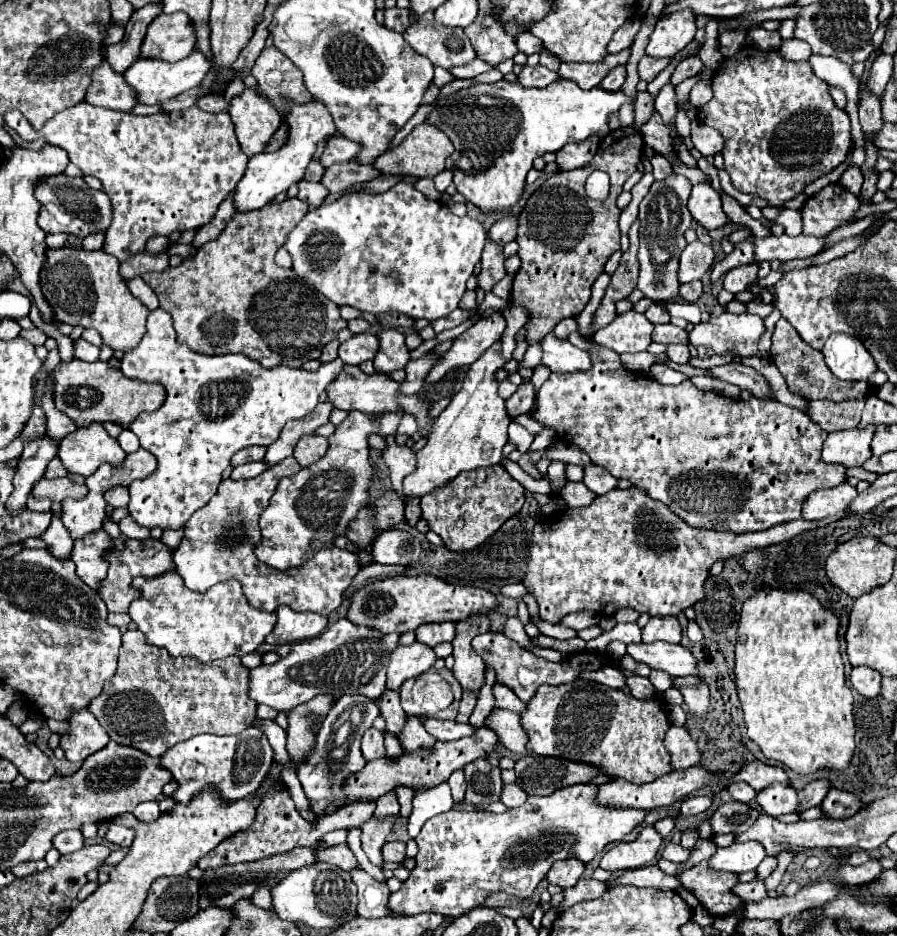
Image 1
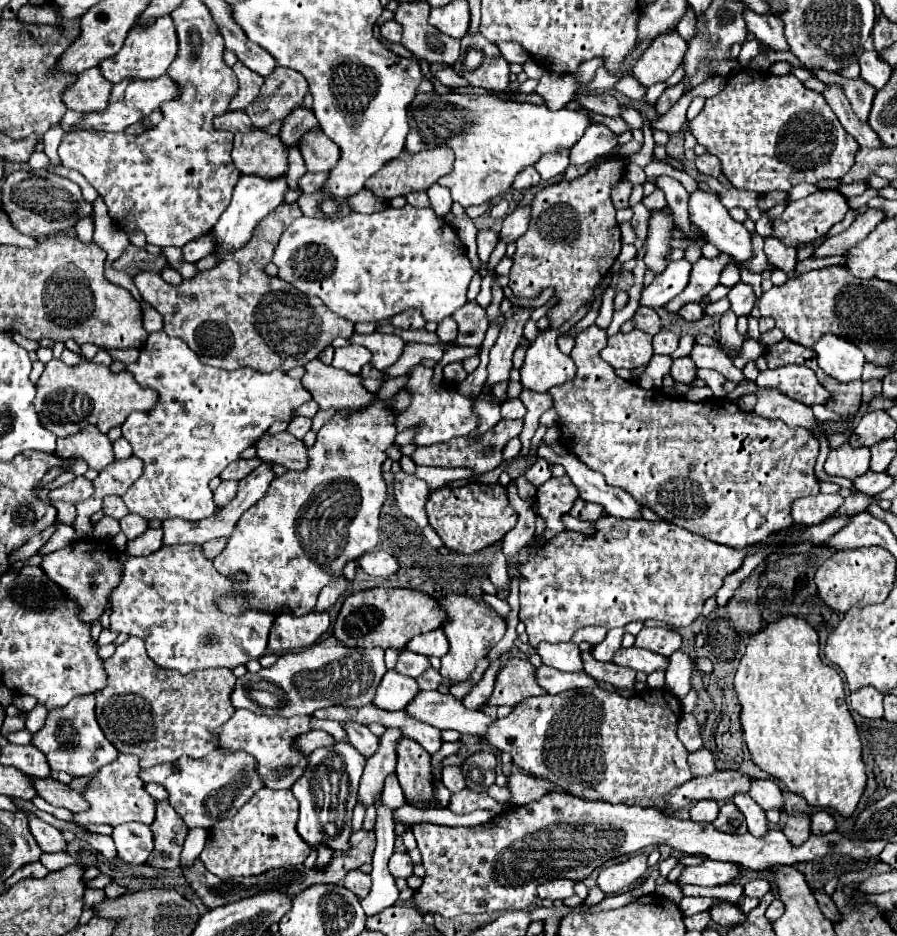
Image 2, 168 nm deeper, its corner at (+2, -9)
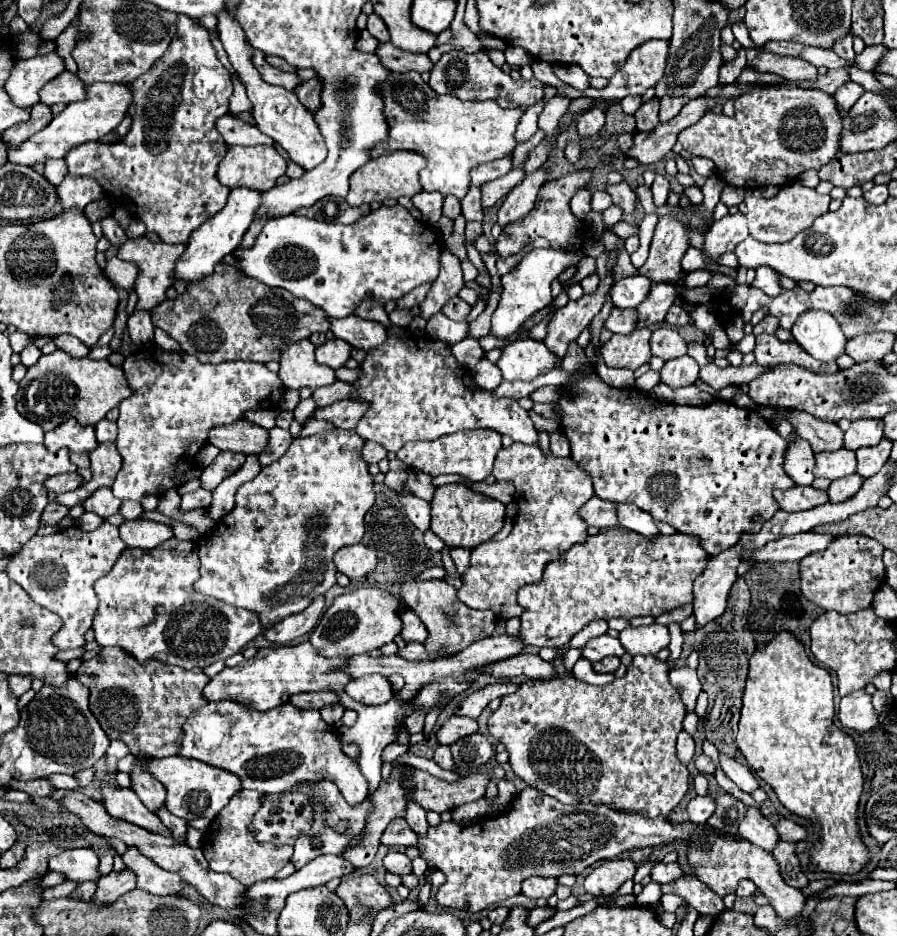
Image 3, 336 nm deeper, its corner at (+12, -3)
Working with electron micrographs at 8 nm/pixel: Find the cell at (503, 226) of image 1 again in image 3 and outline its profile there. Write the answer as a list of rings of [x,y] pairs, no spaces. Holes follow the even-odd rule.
[[[540,167],[534,173],[528,173],[502,201],[502,207],[498,209],[498,225],[506,227],[514,221],[524,219],[534,209],[538,189],[544,185],[544,181],[546,181],[544,167]]]

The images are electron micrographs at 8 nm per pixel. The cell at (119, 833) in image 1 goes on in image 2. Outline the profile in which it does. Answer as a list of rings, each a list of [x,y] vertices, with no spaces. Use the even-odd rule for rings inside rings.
[[[124,823],[114,827],[112,839],[118,849],[118,859],[130,865],[146,863],[148,855],[154,849],[154,835],[150,825],[144,823]]]

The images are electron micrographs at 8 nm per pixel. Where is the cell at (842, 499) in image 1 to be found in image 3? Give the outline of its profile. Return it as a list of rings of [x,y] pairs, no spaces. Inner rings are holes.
[[[792,487],[788,491],[776,491],[774,499],[778,501],[782,511],[794,513],[794,511],[806,511],[818,505],[824,505],[828,501],[828,493],[822,489],[814,489],[814,487]]]

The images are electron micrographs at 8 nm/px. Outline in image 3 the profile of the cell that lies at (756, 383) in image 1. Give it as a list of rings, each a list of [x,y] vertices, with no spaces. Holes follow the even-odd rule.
[[[756,405],[756,411],[764,419],[786,419],[794,431],[806,439],[814,453],[822,451],[836,451],[844,445],[842,441],[842,429],[836,423],[822,421],[818,417],[812,417],[810,413],[802,413],[798,409],[774,409],[770,405]]]

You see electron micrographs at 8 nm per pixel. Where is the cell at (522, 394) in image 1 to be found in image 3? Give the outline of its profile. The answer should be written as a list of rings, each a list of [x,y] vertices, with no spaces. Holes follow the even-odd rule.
[[[474,429],[474,431],[460,431],[444,435],[436,441],[412,441],[404,445],[396,457],[404,461],[410,469],[420,469],[430,475],[442,475],[442,473],[458,473],[470,481],[484,481],[492,473],[492,465],[496,459],[496,453],[500,451],[500,433],[492,429]]]

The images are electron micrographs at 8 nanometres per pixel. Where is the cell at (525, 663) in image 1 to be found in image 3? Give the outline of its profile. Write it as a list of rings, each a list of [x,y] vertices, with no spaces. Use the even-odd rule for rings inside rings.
[[[492,683],[492,685],[486,685],[474,693],[470,693],[466,699],[462,699],[456,707],[456,715],[466,715],[466,717],[472,717],[476,719],[482,709],[496,697],[504,697],[508,693],[514,693],[516,689],[520,689],[518,683]]]

